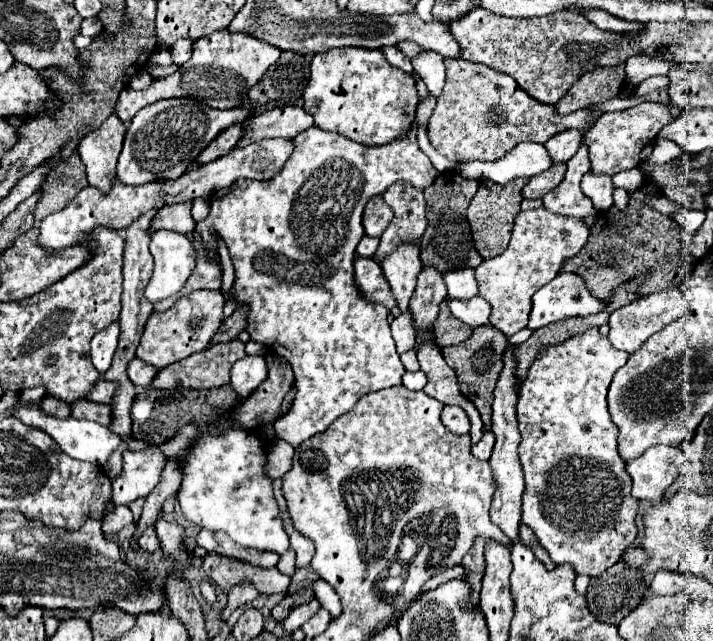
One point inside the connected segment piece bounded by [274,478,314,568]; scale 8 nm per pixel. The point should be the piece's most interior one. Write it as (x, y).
(304, 547)

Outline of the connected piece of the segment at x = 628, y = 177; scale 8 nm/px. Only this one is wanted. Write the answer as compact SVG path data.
M634 168L634 170L628 170L628 172L620 172L612 178L614 182L614 188L624 188L626 192L636 192L638 188L644 186L644 172L640 168Z

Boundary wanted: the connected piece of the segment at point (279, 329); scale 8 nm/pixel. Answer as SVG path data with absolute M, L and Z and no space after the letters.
M308 128L306 132L300 132L294 138L294 146L296 148L294 148L290 160L284 164L284 168L272 180L266 180L266 182L236 180L230 188L214 192L210 196L210 216L202 224L196 224L196 228L192 232L192 238L194 238L194 244L202 244L202 248L206 248L206 252L218 254L216 252L216 244L212 240L212 232L218 232L222 236L222 240L226 242L226 246L230 250L230 258L232 258L234 272L236 272L232 294L238 300L238 304L248 304L250 306L248 328L246 328L250 332L250 338L254 342L262 342L262 344L270 346L276 354L284 356L290 362L290 366L294 370L294 376L296 376L296 382L294 382L296 396L294 396L294 400L290 404L290 410L274 422L274 432L276 432L276 438L280 438L280 440L288 442L290 446L298 448L310 436L324 432L338 416L350 412L362 396L366 396L370 392L376 392L376 390L384 390L384 388L392 388L392 386L400 386L402 384L402 374L405 373L405 368L402 362L400 362L400 355L396 352L394 338L390 334L390 326L388 326L388 320L386 320L388 318L388 310L382 308L380 304L364 302L362 296L358 296L358 290L354 288L354 280L352 280L352 256L356 252L356 246L358 246L360 238L364 236L362 212L364 212L364 206L366 206L366 202L370 198L374 198L378 194L384 194L386 188L390 184L394 184L394 182L406 182L406 184L410 184L414 188L424 190L434 180L432 180L432 162L418 148L418 142L416 142L414 136L408 136L406 140L396 140L394 144L386 144L382 148L366 148L362 144L356 144L354 140L344 138L344 136L338 136L338 134L332 134L332 132L324 132L320 128Z

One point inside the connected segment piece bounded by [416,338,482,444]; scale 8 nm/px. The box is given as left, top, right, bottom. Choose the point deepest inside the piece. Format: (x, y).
(441, 385)

